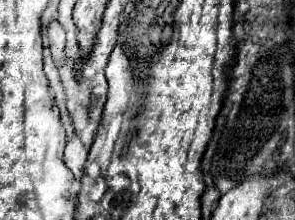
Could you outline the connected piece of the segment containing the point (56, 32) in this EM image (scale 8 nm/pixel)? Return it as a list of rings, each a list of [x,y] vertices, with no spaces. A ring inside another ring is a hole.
[[[53,21],[49,27],[49,49],[51,49],[51,55],[57,63],[57,67],[63,67],[63,63],[65,63],[65,31],[57,21]]]

